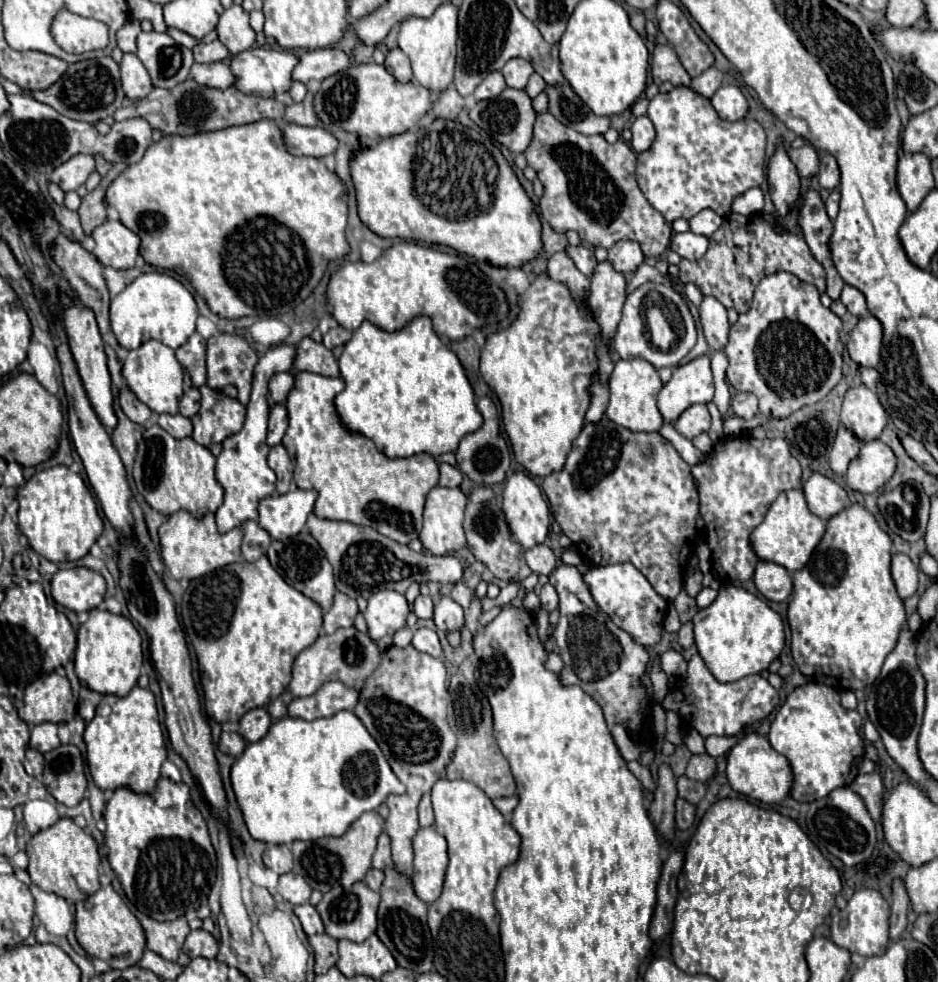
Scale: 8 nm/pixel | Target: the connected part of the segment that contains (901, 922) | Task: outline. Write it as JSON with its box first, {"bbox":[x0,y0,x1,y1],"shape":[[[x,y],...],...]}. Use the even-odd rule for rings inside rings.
{"bbox":[891,879,909,939],"shape":[[[893,879],[891,891],[893,891],[893,903],[891,903],[891,937],[899,939],[899,937],[903,937],[903,931],[905,931],[905,925],[907,925],[909,899],[907,899],[907,891],[905,891],[901,879]]]}

